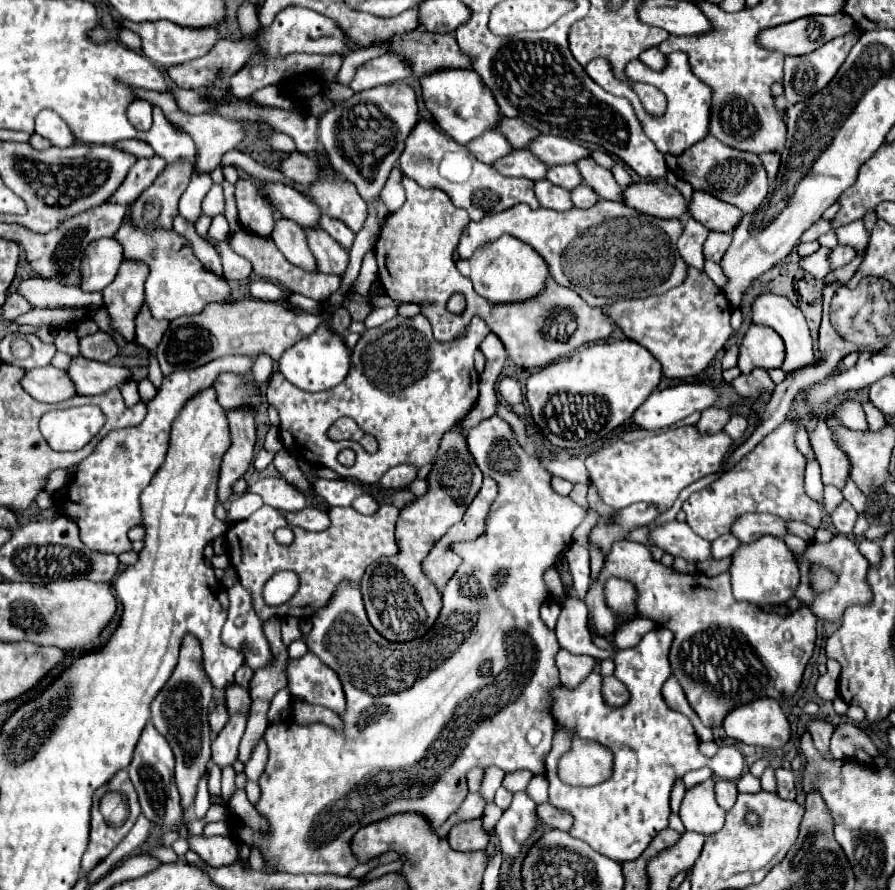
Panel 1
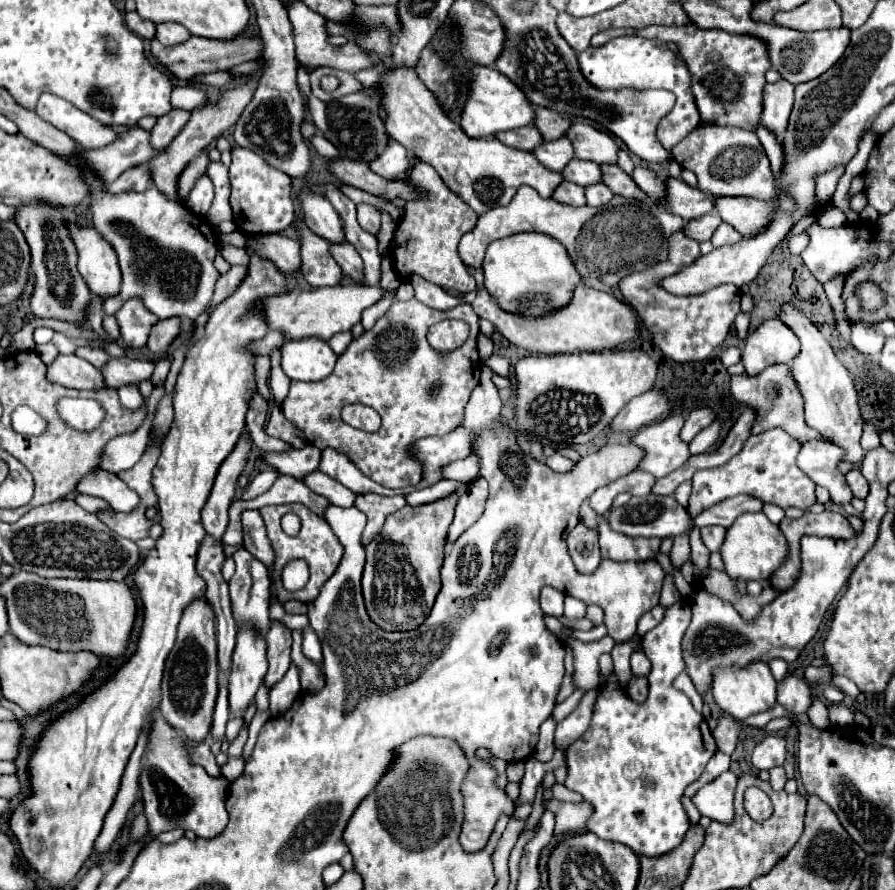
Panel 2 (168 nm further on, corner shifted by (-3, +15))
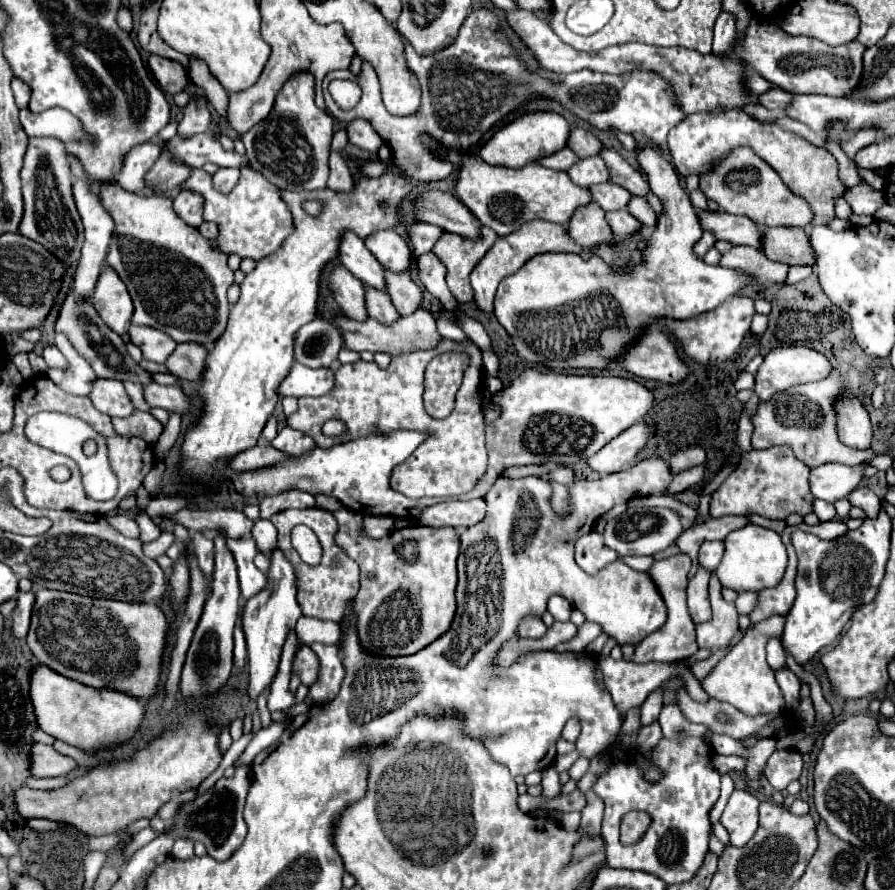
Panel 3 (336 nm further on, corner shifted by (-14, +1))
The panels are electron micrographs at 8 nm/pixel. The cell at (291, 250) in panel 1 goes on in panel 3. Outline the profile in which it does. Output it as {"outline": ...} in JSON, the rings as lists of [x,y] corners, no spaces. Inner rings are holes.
{"outline":[[[336,264],[328,274],[328,288],[334,294],[334,300],[342,308],[342,312],[354,320],[366,320],[364,306],[364,288],[358,278],[354,278],[342,264]]]}

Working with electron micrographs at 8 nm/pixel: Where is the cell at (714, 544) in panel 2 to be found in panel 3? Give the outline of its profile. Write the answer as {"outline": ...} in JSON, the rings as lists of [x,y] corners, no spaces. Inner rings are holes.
{"outline":[[[704,542],[698,552],[698,564],[708,570],[716,570],[724,554],[724,542]]]}

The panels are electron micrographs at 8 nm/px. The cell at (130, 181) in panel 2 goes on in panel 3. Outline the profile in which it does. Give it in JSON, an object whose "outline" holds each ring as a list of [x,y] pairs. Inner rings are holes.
{"outline":[[[164,150],[158,162],[150,168],[150,174],[146,174],[146,188],[152,194],[164,194],[180,186],[188,176],[190,176],[190,168],[184,164],[172,162]]]}

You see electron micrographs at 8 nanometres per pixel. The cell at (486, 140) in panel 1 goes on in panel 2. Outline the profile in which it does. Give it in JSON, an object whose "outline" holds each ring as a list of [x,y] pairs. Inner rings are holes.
{"outline":[[[535,126],[517,128],[517,130],[511,130],[511,132],[499,132],[499,136],[495,136],[495,138],[499,138],[507,146],[513,146],[513,148],[519,148],[519,150],[533,150],[533,148],[537,148],[545,142],[541,132]]]}

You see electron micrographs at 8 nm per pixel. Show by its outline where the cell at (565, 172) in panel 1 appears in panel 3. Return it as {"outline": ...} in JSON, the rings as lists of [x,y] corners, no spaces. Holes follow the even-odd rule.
{"outline":[[[602,182],[598,186],[590,186],[588,190],[592,194],[592,200],[602,210],[622,210],[622,208],[626,208],[626,204],[630,200],[630,192],[612,182]]]}

